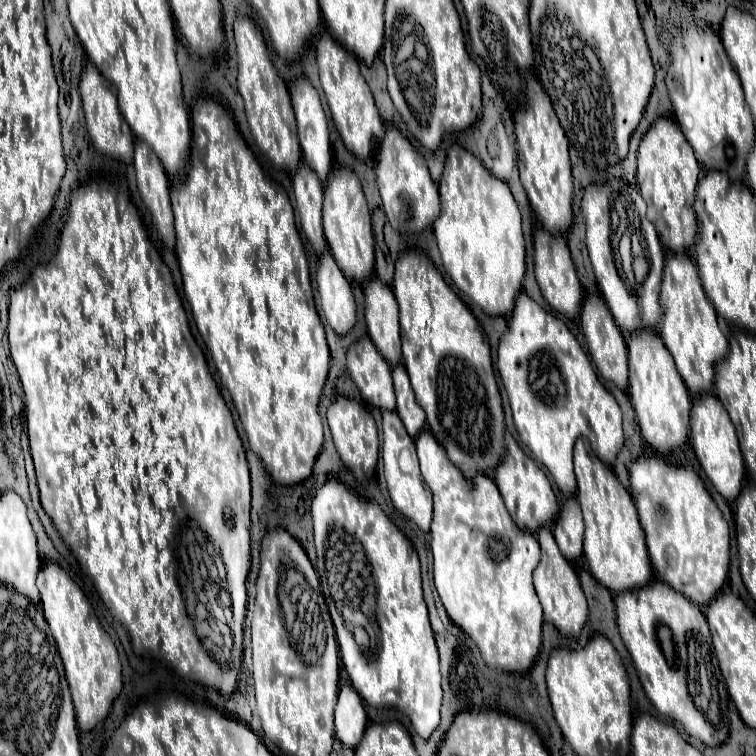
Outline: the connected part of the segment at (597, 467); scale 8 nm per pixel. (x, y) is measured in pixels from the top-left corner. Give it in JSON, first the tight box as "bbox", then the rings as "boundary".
{"bbox":[574,439,652,593],"boundary":[[[576,439],[574,443],[574,473],[578,481],[578,491],[576,491],[576,501],[580,503],[582,517],[584,517],[584,561],[588,565],[588,571],[592,577],[602,583],[608,591],[620,593],[626,589],[640,589],[652,581],[652,565],[648,559],[646,551],[646,541],[644,541],[644,531],[638,521],[638,513],[634,507],[632,495],[622,487],[622,483],[616,479],[610,467],[604,467],[596,455],[592,455],[592,449],[588,447],[586,439]]]}

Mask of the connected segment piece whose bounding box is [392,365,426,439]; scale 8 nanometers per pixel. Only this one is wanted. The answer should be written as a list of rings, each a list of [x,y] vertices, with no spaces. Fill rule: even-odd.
[[[396,365],[392,369],[392,379],[394,379],[394,391],[396,391],[396,413],[402,419],[408,435],[412,439],[416,439],[416,435],[426,425],[424,411],[420,411],[420,405],[412,397],[412,387],[408,383],[408,373],[404,371],[402,365]]]

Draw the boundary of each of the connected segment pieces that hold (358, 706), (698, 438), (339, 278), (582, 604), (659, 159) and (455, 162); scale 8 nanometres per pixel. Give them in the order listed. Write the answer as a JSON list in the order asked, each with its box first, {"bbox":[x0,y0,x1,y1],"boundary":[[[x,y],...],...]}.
[{"bbox":[334,683,368,747],"boundary":[[[348,683],[340,689],[338,703],[334,709],[334,725],[336,737],[348,747],[356,747],[366,731],[368,719],[362,699],[360,695],[356,695],[356,691],[352,691],[352,685]]]},{"bbox":[690,395,746,503],"boundary":[[[702,395],[694,407],[692,407],[692,423],[690,423],[690,441],[694,447],[694,453],[700,461],[700,467],[704,469],[706,477],[714,485],[714,489],[732,503],[736,495],[742,489],[742,481],[746,477],[744,459],[740,455],[736,431],[732,427],[732,421],[728,419],[728,413],[724,407],[720,407],[720,401],[714,395]]]},{"bbox":[316,251,356,335],"boundary":[[[326,251],[320,257],[316,285],[320,293],[320,305],[328,325],[338,333],[346,335],[356,323],[356,303],[348,279],[344,279],[340,267]]]},{"bbox":[534,527,588,639],"boundary":[[[544,527],[544,531],[538,531],[538,543],[542,547],[542,561],[534,569],[534,587],[536,587],[538,599],[544,609],[544,621],[552,623],[560,635],[578,639],[578,635],[588,619],[588,605],[586,605],[586,597],[580,589],[578,575],[572,569],[572,565],[558,551],[558,545],[556,545],[556,539],[554,539],[550,527]]]},{"bbox":[636,117,700,251],"boundary":[[[668,117],[656,119],[656,123],[640,141],[636,185],[648,205],[646,215],[654,223],[658,237],[668,247],[668,251],[688,251],[688,247],[698,239],[698,217],[694,213],[698,173],[700,165],[680,127]]]},{"bbox":[434,145,526,317],"boundary":[[[452,145],[438,191],[442,213],[434,221],[434,235],[444,271],[486,315],[510,317],[526,271],[520,211],[510,189],[492,177],[470,151]]]}]

